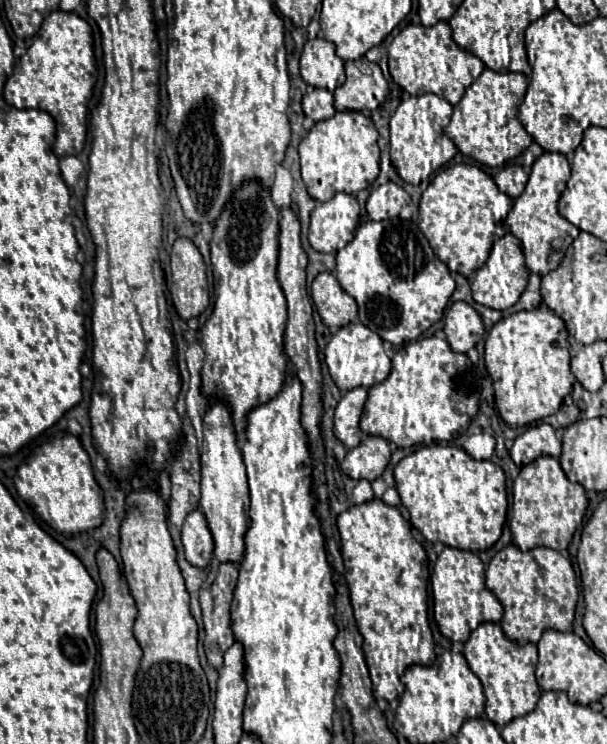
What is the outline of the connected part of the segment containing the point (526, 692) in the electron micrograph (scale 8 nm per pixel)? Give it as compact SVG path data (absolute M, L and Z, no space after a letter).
M487 622L471 632L469 640L465 642L463 654L465 654L471 670L479 676L479 680L483 684L485 698L487 698L485 714L495 726L503 728L513 718L525 716L527 712L531 712L535 708L535 704L541 696L541 688L535 682L537 644L527 642L527 644L519 646L519 642L515 642L503 634L499 624Z

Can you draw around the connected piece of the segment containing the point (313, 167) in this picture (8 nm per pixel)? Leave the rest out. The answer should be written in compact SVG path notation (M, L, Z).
M335 112L335 116L317 122L299 144L301 178L311 198L325 202L337 192L357 194L379 176L377 128L361 112Z

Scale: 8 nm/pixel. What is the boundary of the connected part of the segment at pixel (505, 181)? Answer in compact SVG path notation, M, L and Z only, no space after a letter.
M509 164L495 176L495 182L509 198L517 198L527 184L527 174L521 164Z

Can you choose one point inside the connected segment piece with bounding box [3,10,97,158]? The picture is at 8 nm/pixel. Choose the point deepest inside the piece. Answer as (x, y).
(57, 74)

